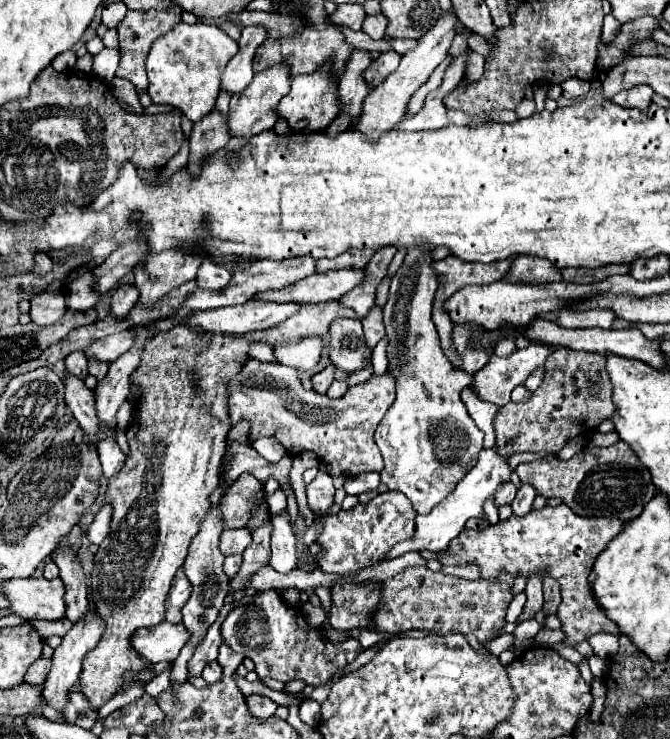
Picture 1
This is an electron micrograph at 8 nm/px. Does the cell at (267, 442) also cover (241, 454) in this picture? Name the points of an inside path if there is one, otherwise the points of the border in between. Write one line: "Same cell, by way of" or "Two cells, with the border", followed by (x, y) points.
Two cells, with the border (252, 444), (252, 447), (271, 464), (278, 463), (287, 454)

